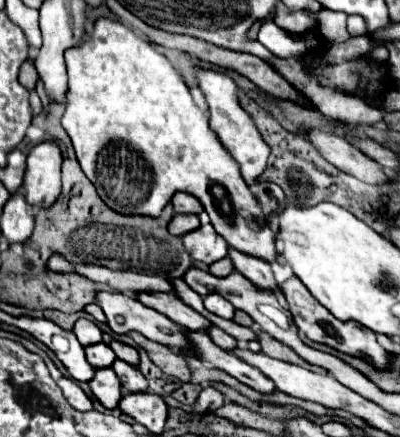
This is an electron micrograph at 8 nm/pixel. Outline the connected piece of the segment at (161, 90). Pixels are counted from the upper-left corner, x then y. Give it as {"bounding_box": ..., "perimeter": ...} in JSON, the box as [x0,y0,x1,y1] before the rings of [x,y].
{"bounding_box":[61,18,275,262],"perimeter":[[[97,18],[89,40],[81,40],[81,44],[69,48],[65,62],[69,88],[61,124],[73,142],[85,176],[93,182],[109,208],[125,214],[159,216],[175,192],[189,192],[203,204],[205,212],[211,216],[213,228],[229,246],[251,256],[263,256],[269,262],[275,260],[275,234],[269,228],[267,216],[245,184],[235,160],[217,138],[217,132],[211,130],[207,116],[195,104],[181,74],[151,42],[135,36],[121,20]]]}

